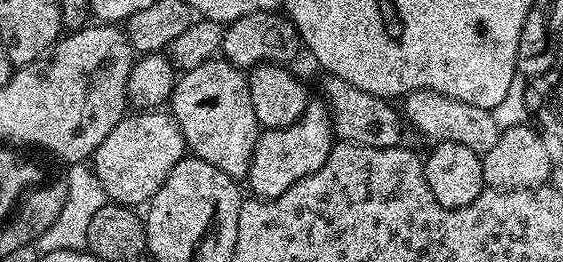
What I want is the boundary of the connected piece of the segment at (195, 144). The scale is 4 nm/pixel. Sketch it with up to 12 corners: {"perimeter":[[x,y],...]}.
{"perimeter":[[222,57],[169,100],[187,151],[246,180],[261,134],[248,76]]}

